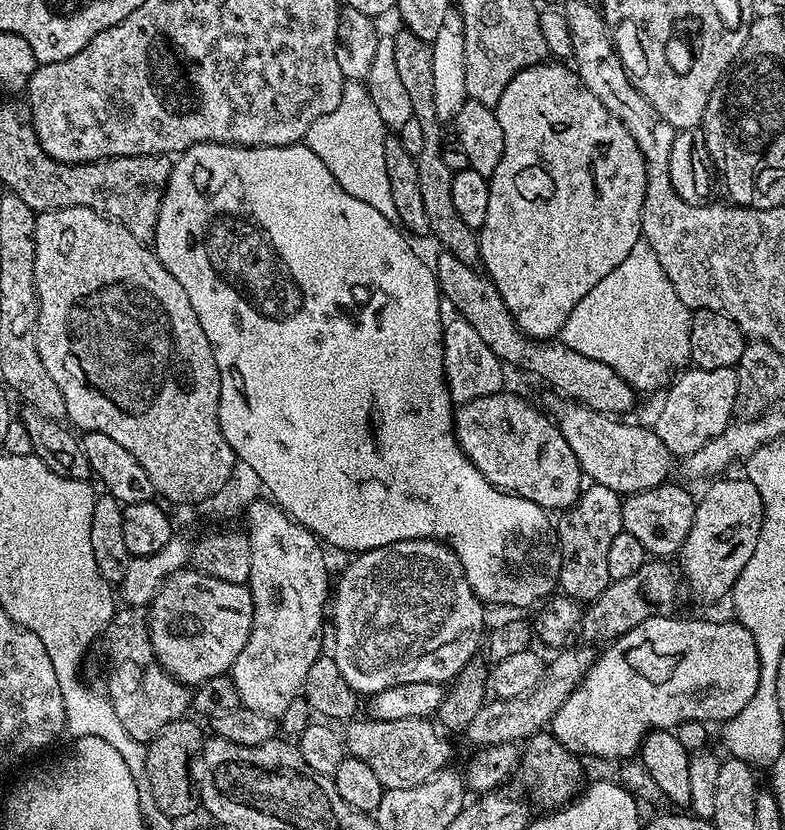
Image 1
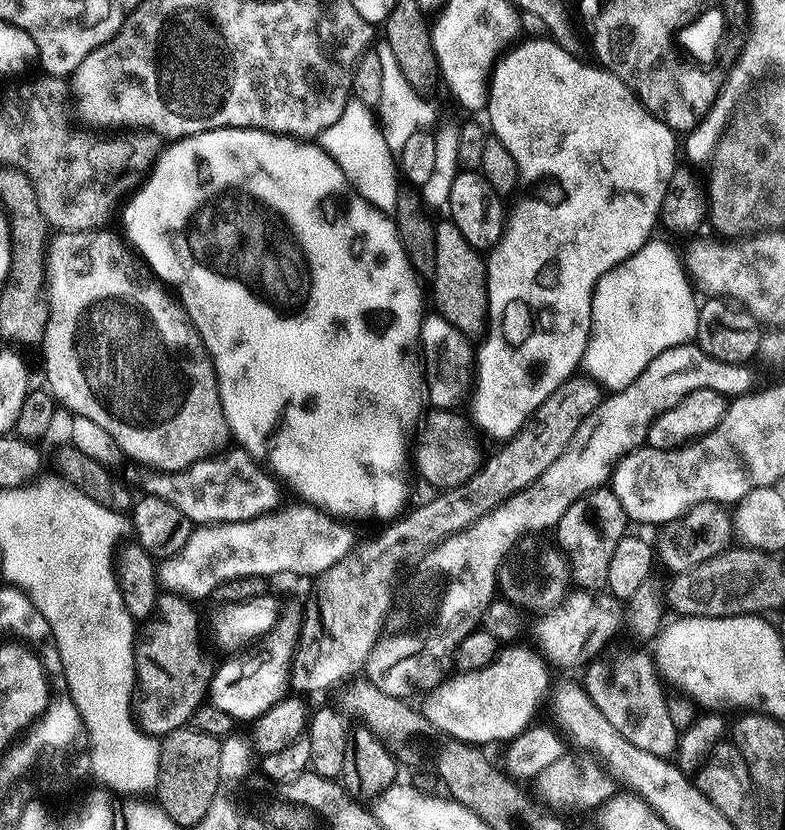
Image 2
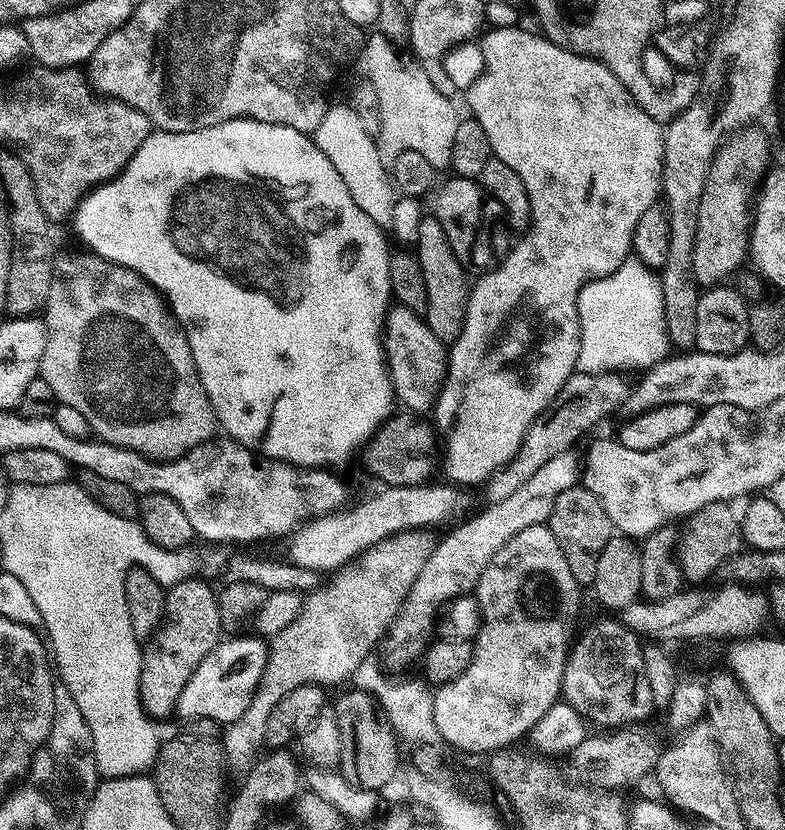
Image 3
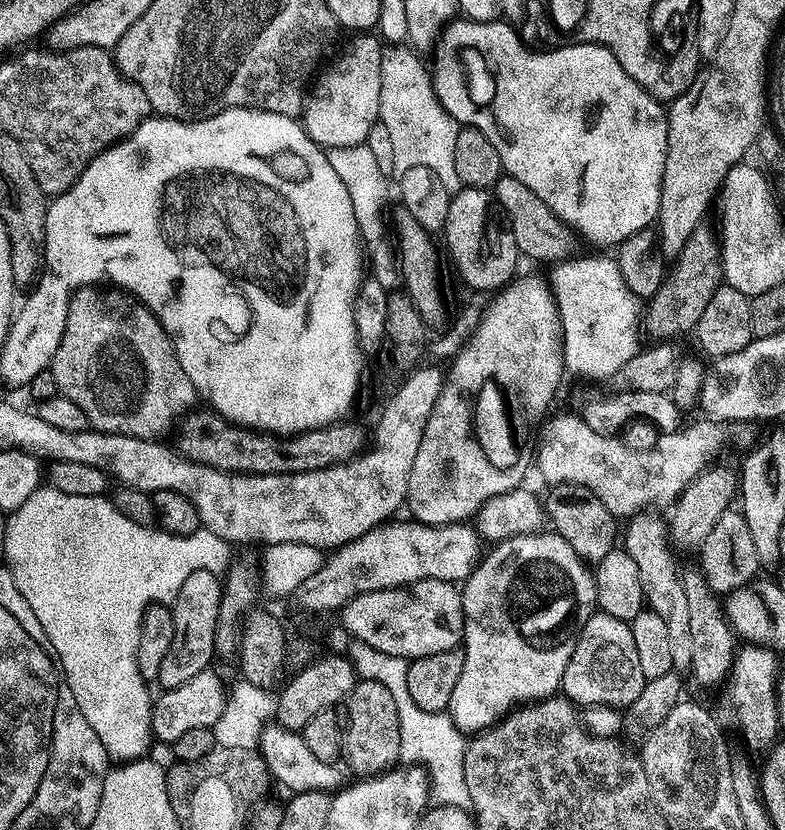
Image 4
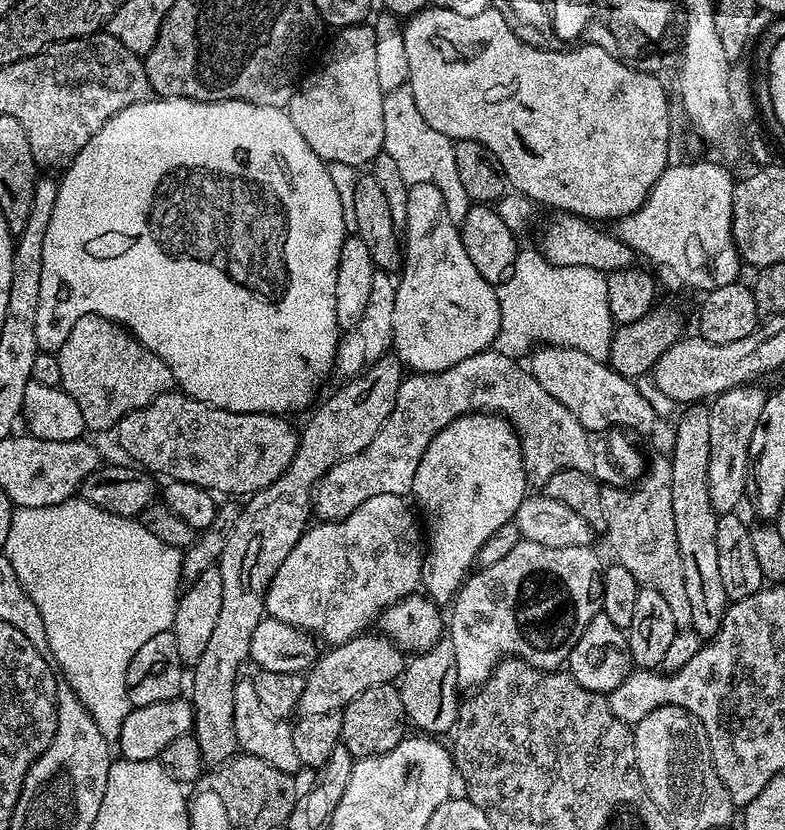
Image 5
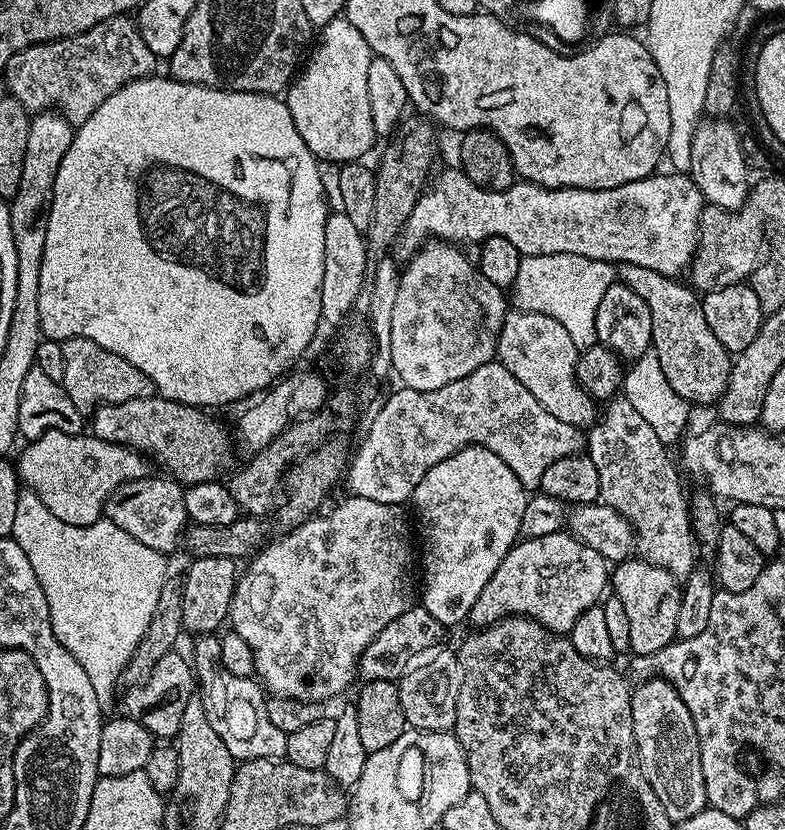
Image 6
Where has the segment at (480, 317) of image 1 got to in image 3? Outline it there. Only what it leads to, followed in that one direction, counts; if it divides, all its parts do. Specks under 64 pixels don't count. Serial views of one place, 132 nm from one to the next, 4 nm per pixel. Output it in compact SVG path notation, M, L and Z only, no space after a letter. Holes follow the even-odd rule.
M428 214L428 217L416 228L416 260L420 263L418 275L424 280L426 286L428 329L445 346L450 346L456 341L458 334L462 334L466 306L468 305L470 279L468 280L469 273L464 265L460 263L458 257L453 254L452 247L448 245L446 230L442 230L435 215Z

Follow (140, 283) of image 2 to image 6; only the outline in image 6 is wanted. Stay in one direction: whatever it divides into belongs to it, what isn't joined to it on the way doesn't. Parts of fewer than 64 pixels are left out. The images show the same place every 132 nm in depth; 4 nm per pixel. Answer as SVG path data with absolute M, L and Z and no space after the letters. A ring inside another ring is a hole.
M76 336L73 340L63 341L63 345L66 354L64 389L66 394L70 394L70 402L74 402L80 412L91 414L102 404L121 404L153 395L152 384L142 370L126 362L126 358L106 350L98 342Z

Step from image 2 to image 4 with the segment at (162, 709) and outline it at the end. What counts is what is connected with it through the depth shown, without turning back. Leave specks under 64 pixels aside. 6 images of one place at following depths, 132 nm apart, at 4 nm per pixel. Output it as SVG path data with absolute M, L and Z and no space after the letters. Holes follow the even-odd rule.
M194 570L186 582L182 582L182 590L178 590L176 599L170 605L174 618L174 642L170 642L170 650L162 662L162 670L157 676L161 689L167 690L182 686L182 682L190 682L194 674L209 671L212 656L217 655L214 646L214 634L218 626L218 610L222 598L222 580L210 570Z

